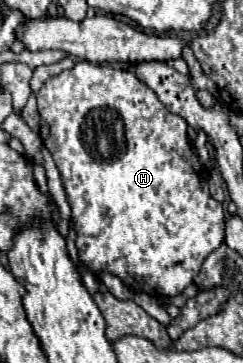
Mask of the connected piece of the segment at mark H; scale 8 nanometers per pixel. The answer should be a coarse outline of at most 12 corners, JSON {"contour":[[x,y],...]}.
{"contour":[[120,66],[36,98],[80,266],[182,294],[224,242],[186,120]]}

